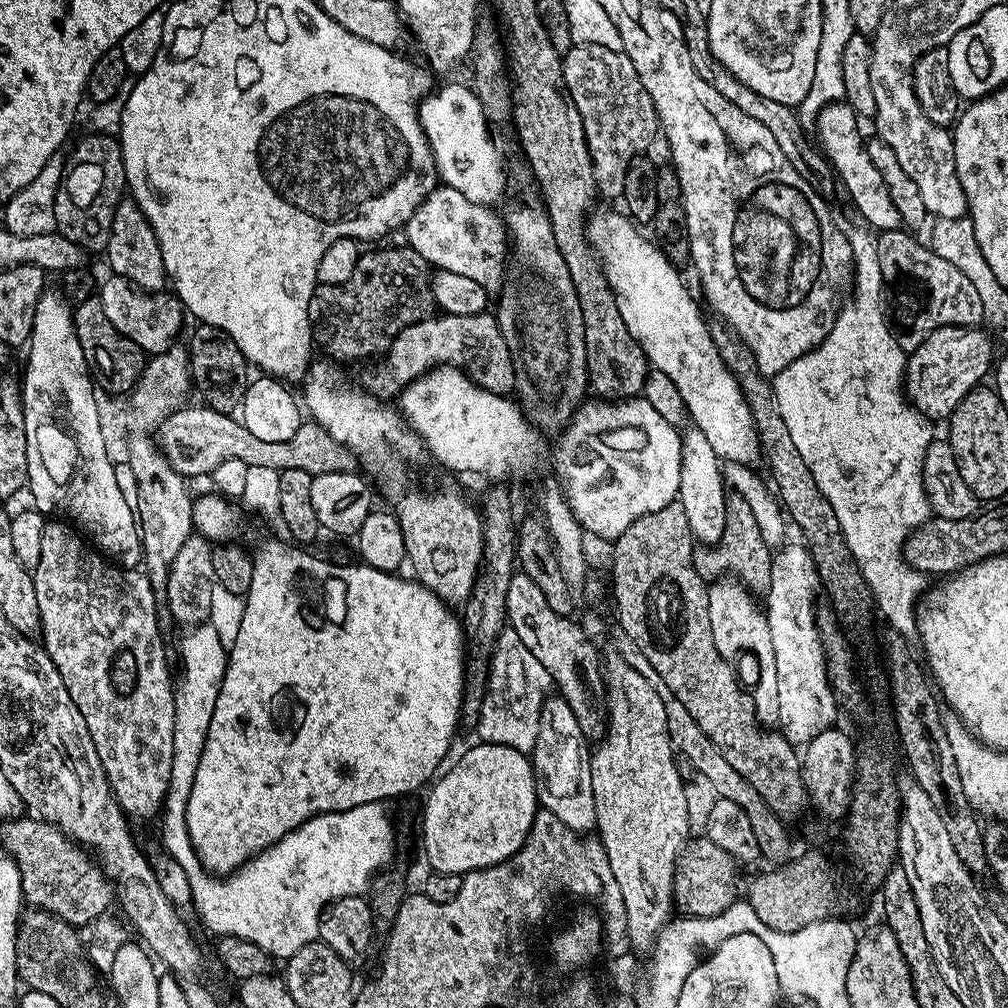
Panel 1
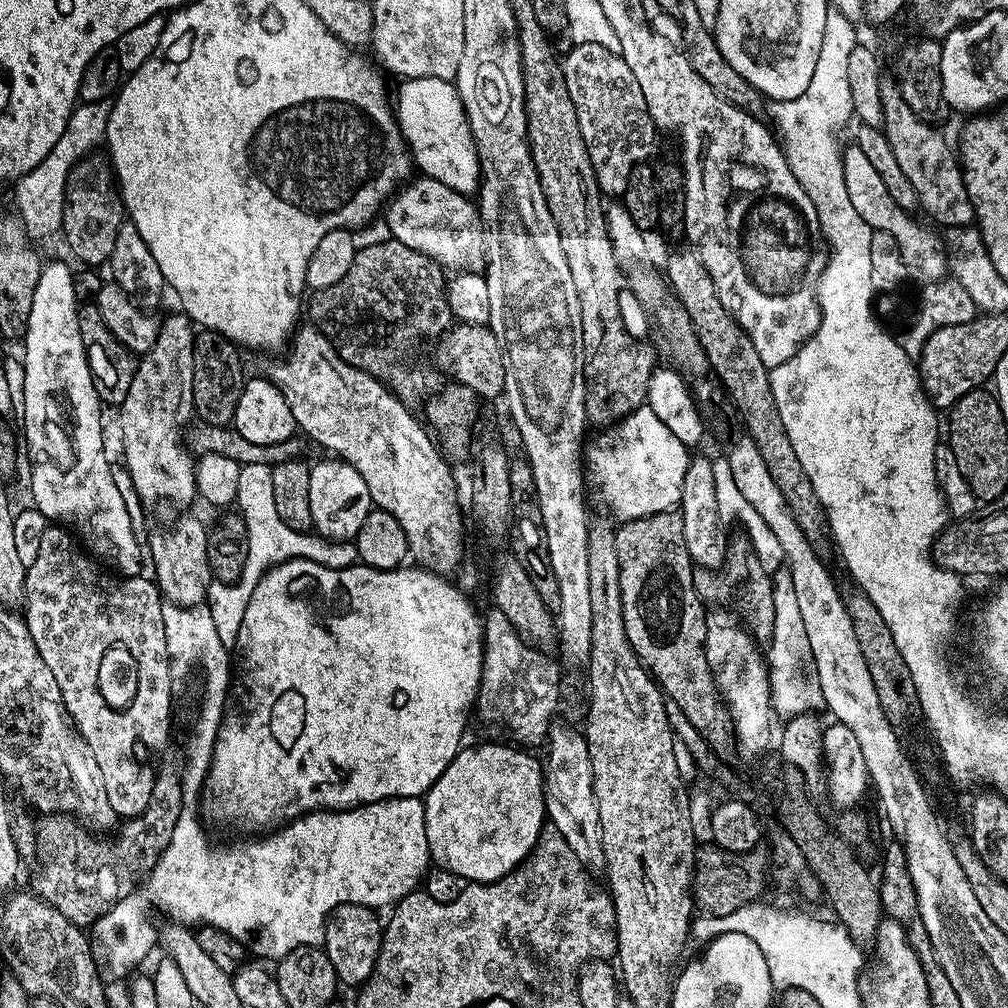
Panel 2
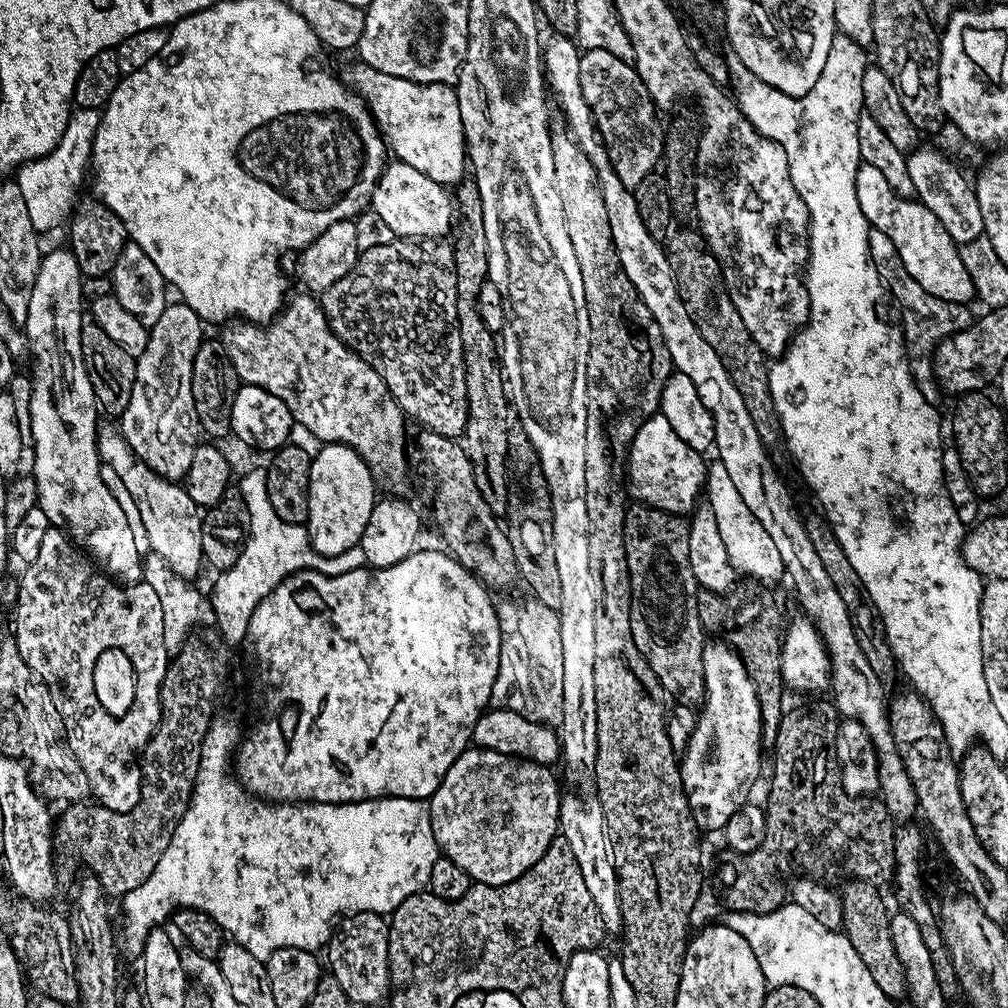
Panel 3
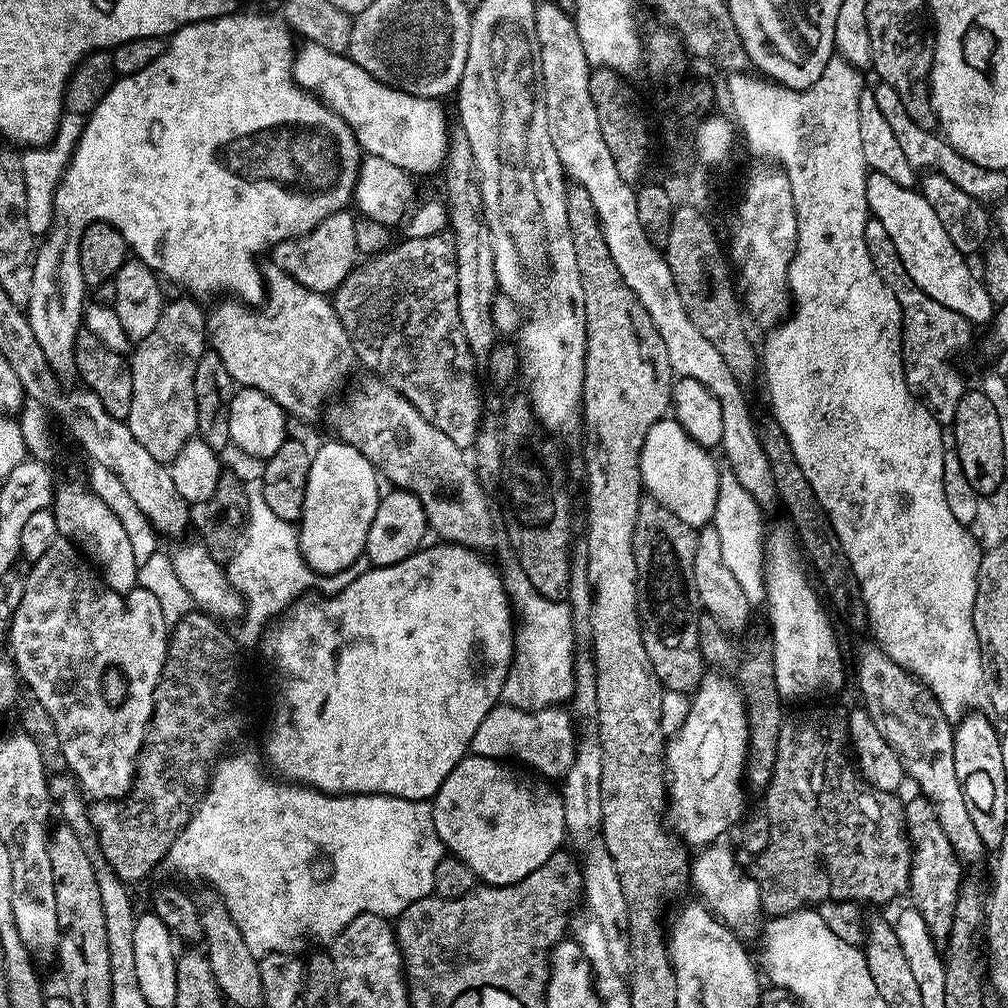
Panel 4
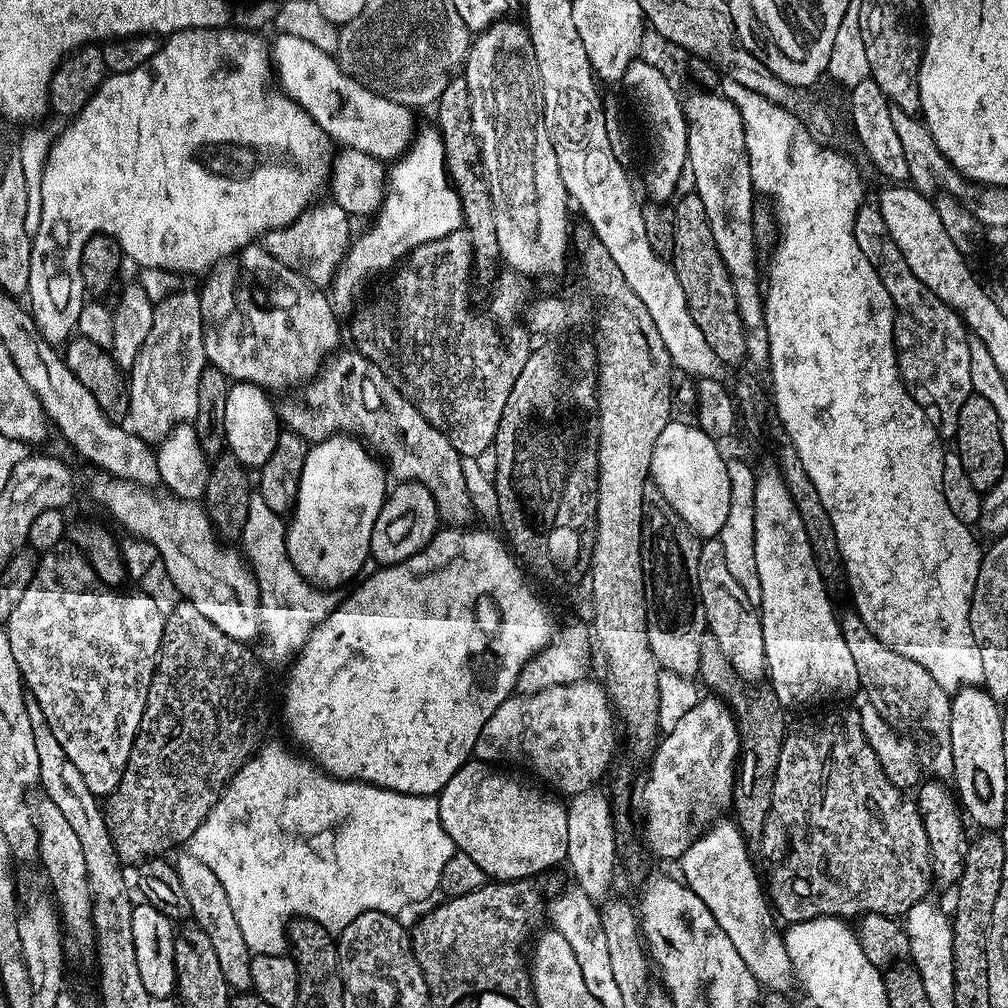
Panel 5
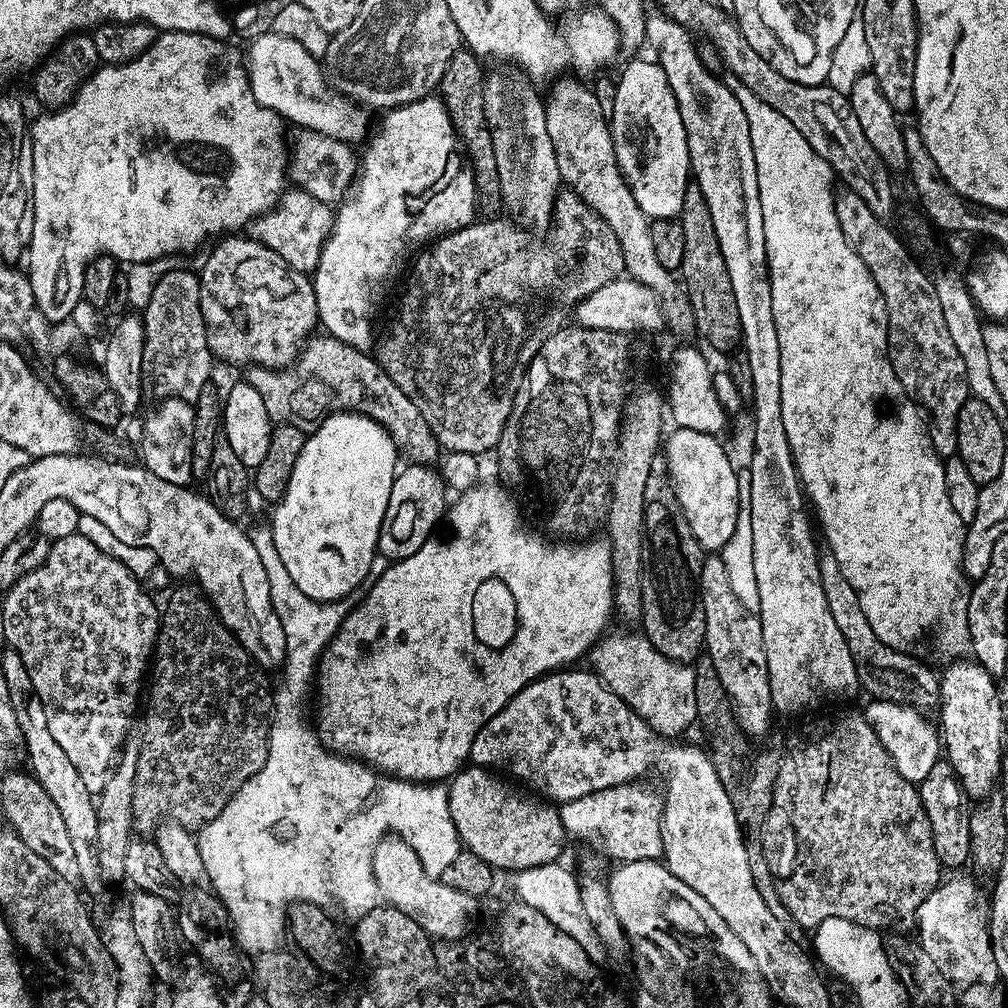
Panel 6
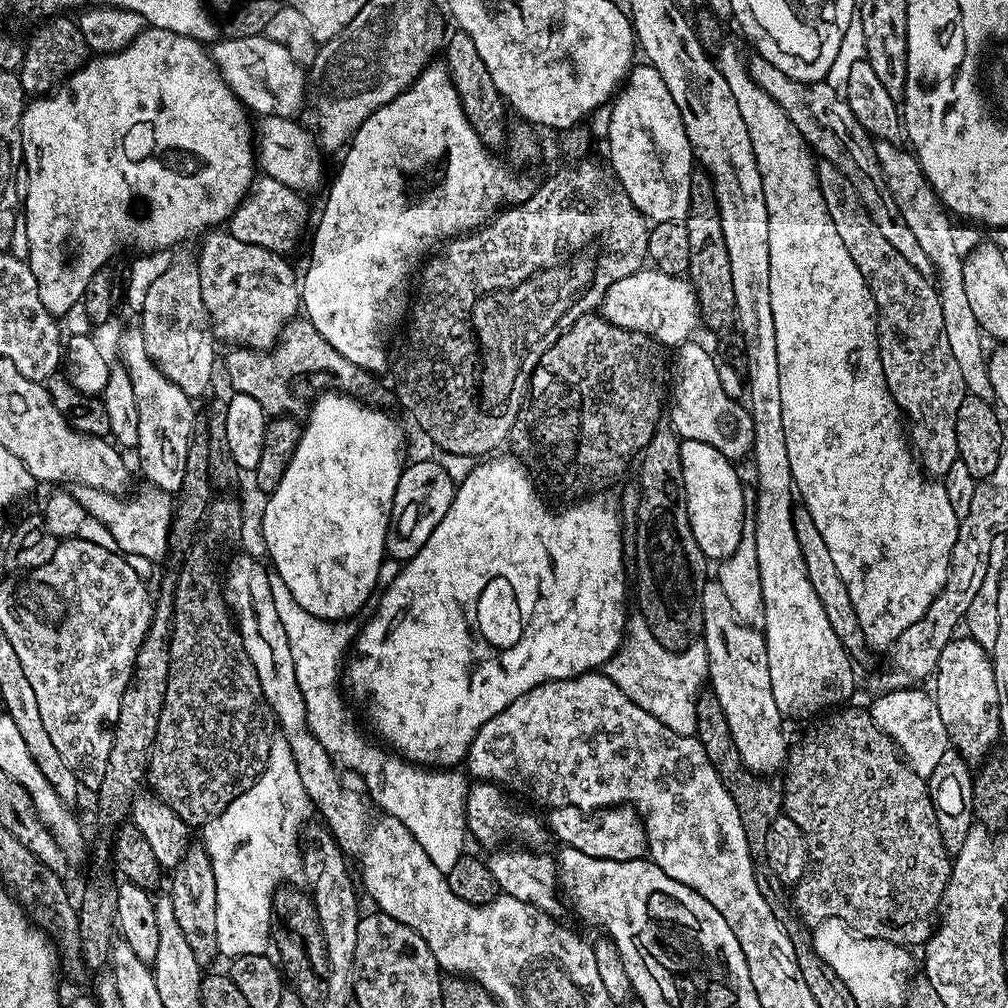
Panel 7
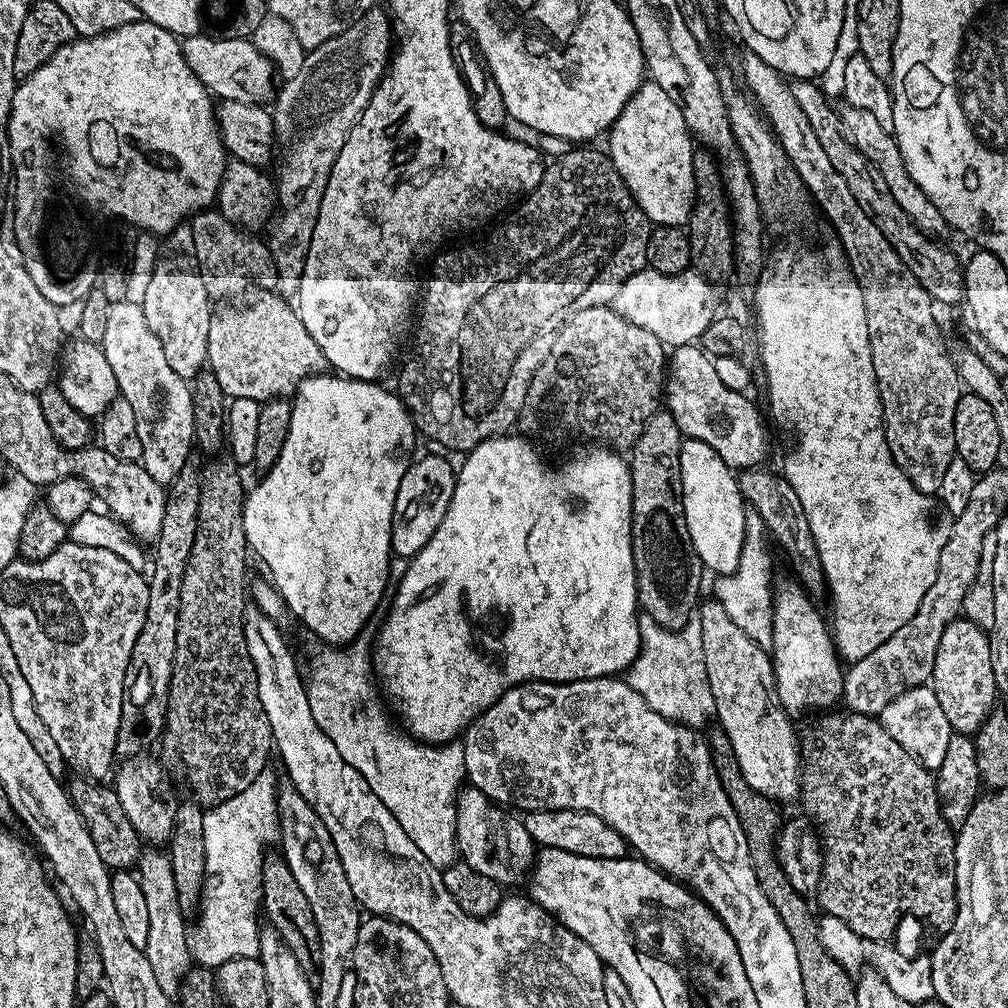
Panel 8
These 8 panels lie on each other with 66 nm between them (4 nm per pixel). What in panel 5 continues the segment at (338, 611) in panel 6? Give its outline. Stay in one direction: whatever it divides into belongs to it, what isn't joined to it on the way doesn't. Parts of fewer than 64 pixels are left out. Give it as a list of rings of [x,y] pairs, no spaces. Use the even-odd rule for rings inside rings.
[[[259,492],[251,493],[249,498],[249,514],[240,537],[243,555],[249,564],[259,586],[259,622],[272,652],[280,660],[291,661],[297,652],[302,650],[304,643],[310,638],[310,634],[322,621],[328,617],[344,599],[341,589],[322,589],[309,583],[307,579],[290,562],[287,545],[287,525],[285,519],[269,509]]]

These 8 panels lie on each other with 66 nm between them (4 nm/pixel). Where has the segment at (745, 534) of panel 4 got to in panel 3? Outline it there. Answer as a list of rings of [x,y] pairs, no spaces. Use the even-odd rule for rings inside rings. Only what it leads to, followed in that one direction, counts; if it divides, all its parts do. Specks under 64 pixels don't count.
[[[714,458],[709,461],[705,475],[705,491],[706,502],[714,510],[714,518],[717,519],[718,530],[721,531],[722,542],[725,543],[726,552],[730,556],[730,562],[735,566],[737,573],[748,575],[756,578],[758,582],[768,582],[764,580],[778,580],[785,575],[784,563],[779,557],[778,546],[772,541],[770,534],[763,529],[762,524],[754,518],[751,510],[747,509],[746,504],[742,502],[742,498],[738,495],[738,490],[734,487],[734,482],[730,479],[730,474],[727,473],[726,466],[723,465],[719,458]]]

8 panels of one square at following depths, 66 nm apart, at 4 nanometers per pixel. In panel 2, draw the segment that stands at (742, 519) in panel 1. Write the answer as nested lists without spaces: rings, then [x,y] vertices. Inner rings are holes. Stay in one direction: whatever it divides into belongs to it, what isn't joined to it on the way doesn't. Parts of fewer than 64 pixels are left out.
[[[747,538],[733,539],[728,549],[728,559],[722,570],[694,571],[694,586],[700,599],[708,606],[730,606],[742,621],[745,629],[757,642],[768,642],[774,634],[774,590],[772,576],[756,557],[752,543]]]

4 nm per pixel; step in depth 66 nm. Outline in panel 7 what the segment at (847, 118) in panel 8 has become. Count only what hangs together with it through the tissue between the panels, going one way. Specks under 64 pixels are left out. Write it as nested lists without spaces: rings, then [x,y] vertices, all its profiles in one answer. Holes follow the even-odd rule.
[[[883,142],[877,143],[875,149],[876,159],[884,170],[884,179],[888,181],[888,188],[894,194],[894,202],[898,202],[900,217],[907,222],[910,234],[914,234],[918,246],[922,246],[922,250],[928,255],[935,275],[940,275],[938,291],[942,302],[946,342],[950,342],[954,362],[958,362],[958,370],[962,370],[967,391],[973,396],[991,397],[992,387],[988,377],[986,348],[984,352],[985,337],[982,335],[978,318],[974,318],[968,287],[964,284],[962,270],[966,260],[962,252],[960,256],[960,248],[956,245],[956,232],[952,229],[953,217],[940,203],[939,196],[920,169],[919,159],[911,151],[899,152],[901,149],[897,145]]]

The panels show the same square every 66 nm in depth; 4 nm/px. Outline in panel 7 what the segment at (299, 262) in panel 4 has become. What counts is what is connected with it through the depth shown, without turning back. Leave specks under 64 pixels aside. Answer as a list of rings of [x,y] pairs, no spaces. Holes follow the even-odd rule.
[[[260,174],[232,215],[226,221],[226,231],[238,242],[268,248],[272,252],[288,254],[300,236],[300,223],[304,220],[304,200],[295,188],[282,186],[274,178]]]

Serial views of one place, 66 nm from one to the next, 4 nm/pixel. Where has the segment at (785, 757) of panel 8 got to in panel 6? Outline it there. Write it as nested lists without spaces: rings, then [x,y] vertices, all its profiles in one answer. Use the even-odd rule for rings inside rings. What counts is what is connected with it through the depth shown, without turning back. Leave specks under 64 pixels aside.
[[[708,554],[704,557],[700,575],[700,597],[702,610],[706,614],[706,655],[712,659],[714,670],[726,690],[728,701],[732,704],[736,720],[745,736],[764,736],[772,724],[774,709],[760,617],[746,606],[742,606],[742,602],[738,602],[734,590],[730,587],[730,578],[726,575],[726,566],[723,565],[720,554]]]

